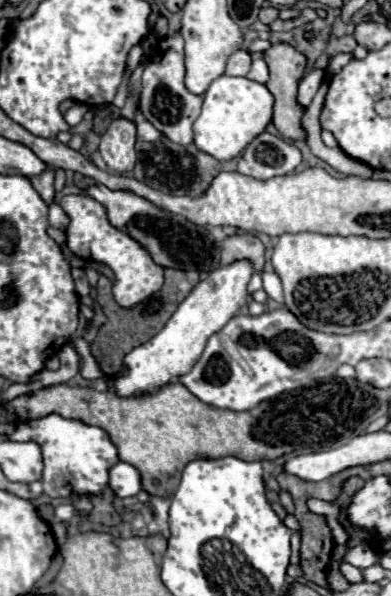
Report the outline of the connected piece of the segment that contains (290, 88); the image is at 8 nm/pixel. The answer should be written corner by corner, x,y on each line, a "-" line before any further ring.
277,42
277,44
271,44
271,48
267,48
263,52
263,58
269,66
269,82
265,84
269,88
269,92
275,96
275,104
273,104
273,124
275,128
281,132
281,136
285,138
291,138
291,140
303,140
303,130
301,130
301,114
303,114
303,108
295,102
295,94
297,94
297,84
299,80
303,78
303,72
305,72
305,56
295,50
291,44
285,44
285,42

